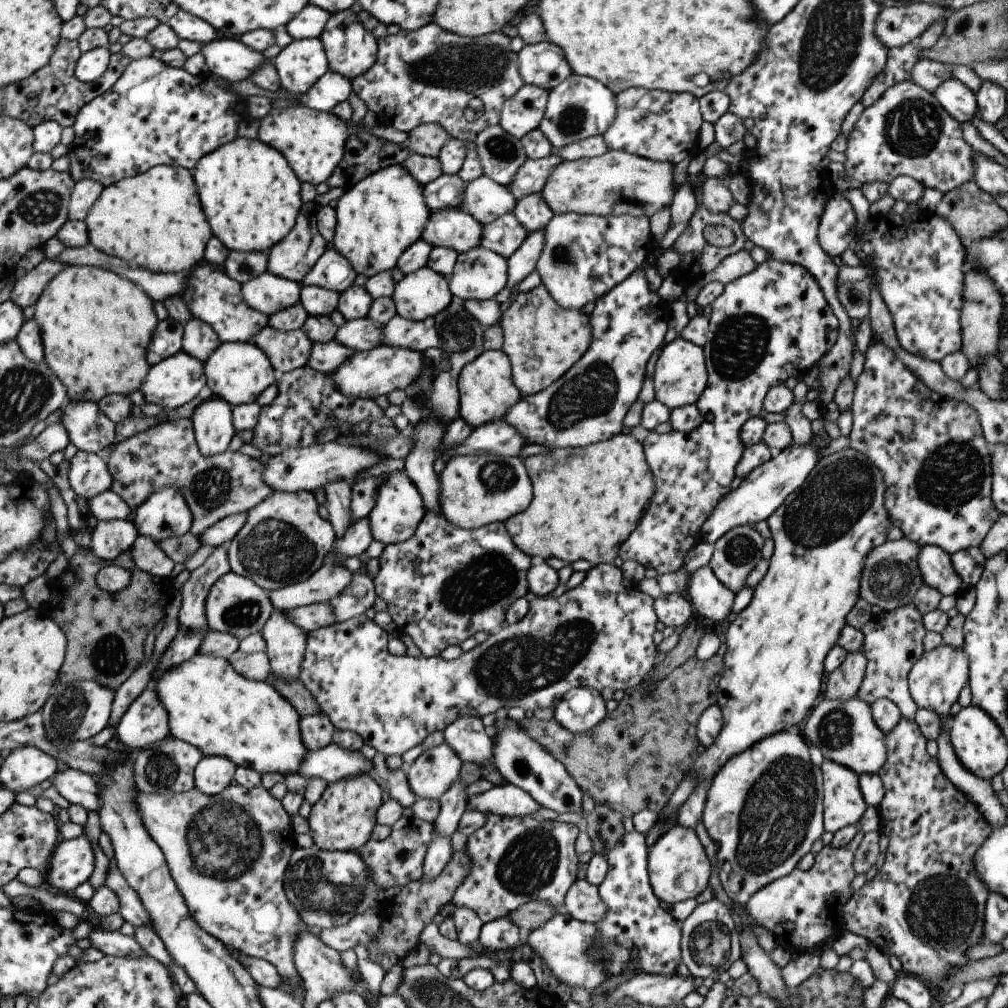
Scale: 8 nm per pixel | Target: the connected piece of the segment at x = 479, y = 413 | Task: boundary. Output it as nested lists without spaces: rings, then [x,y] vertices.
[[[484,349],[475,360],[465,364],[457,376],[458,417],[471,429],[499,421],[505,410],[513,406],[521,397],[519,390],[511,382],[509,360],[501,350]]]

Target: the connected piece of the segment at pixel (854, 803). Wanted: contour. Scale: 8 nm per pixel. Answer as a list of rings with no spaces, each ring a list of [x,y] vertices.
[[[823,760],[820,772],[824,832],[833,835],[845,826],[857,825],[866,808],[857,786],[858,775],[829,760]]]

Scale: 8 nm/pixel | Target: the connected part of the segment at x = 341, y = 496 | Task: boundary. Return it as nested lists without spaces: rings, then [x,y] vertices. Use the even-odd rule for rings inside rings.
[[[345,480],[323,484],[324,506],[329,513],[328,522],[335,532],[335,539],[341,538],[351,525],[351,520],[349,520],[349,516],[351,516],[351,512],[349,512],[350,488],[351,486]]]

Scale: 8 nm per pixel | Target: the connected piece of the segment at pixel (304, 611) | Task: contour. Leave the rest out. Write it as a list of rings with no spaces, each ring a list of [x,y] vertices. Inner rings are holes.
[[[326,603],[304,605],[285,611],[285,618],[305,633],[335,623],[333,608]]]

